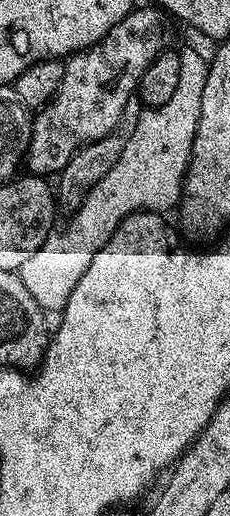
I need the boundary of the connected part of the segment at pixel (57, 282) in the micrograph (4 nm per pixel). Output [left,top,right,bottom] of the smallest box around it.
[17,46,209,313]

